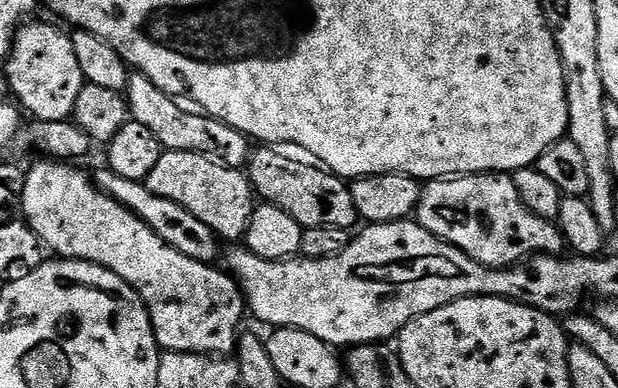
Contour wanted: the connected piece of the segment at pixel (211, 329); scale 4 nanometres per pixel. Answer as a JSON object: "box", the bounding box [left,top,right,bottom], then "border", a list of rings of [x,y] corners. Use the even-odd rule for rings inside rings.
{"box":[20,163,248,357],"border":[[[46,163],[27,171],[20,205],[21,219],[43,245],[51,248],[55,257],[99,264],[124,278],[148,310],[159,349],[229,357],[238,346],[242,315],[248,312],[237,280],[168,246],[135,212],[105,196],[78,166]]]}

